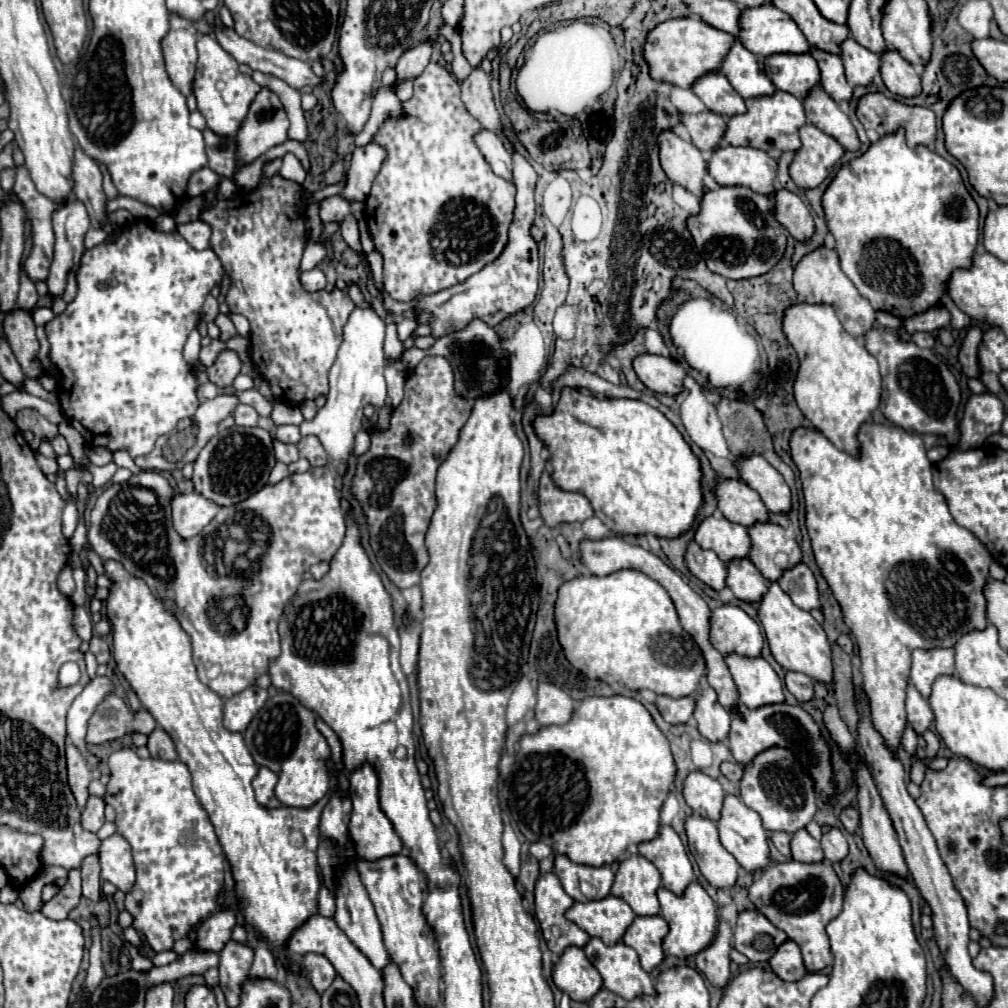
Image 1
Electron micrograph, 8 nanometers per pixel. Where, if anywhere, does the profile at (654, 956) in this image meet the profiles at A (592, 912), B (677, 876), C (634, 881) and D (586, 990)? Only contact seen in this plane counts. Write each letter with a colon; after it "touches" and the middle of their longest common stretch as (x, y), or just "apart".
A: touches (626, 928)
B: apart
C: touches (647, 915)
D: apart

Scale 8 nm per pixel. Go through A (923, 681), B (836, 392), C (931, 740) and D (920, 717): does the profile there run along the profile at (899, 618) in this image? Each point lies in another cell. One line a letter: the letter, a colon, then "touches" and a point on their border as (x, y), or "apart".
A: touches (924, 649)
B: touches (833, 443)
C: apart
D: touches (904, 703)

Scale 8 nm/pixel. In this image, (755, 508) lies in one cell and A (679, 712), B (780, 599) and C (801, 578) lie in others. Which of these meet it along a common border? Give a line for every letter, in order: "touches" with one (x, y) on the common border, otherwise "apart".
A: apart
B: apart
C: apart

